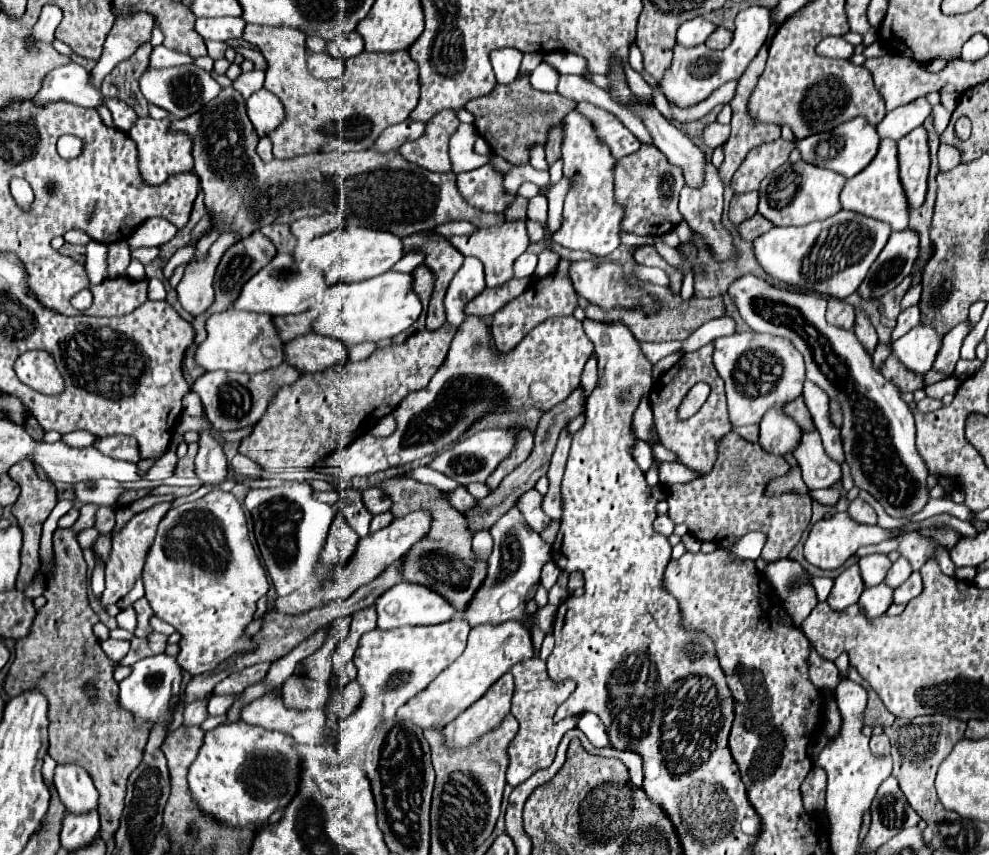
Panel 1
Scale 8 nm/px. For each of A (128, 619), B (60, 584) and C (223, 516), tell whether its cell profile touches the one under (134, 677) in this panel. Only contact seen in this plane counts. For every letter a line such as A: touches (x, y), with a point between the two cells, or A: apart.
A: apart
B: touches (125, 708)
C: touches (178, 663)

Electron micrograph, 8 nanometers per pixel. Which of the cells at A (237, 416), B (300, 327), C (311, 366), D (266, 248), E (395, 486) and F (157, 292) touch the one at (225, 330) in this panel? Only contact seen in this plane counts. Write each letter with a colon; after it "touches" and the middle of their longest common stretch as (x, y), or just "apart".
A: touches (245, 372)
B: touches (277, 330)
C: touches (283, 352)
D: touches (206, 321)
E: apart
F: apart

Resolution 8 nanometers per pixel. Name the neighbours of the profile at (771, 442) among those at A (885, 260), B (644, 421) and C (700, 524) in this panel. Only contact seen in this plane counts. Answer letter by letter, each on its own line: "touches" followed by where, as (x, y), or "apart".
A: apart
B: apart
C: touches (769, 452)

